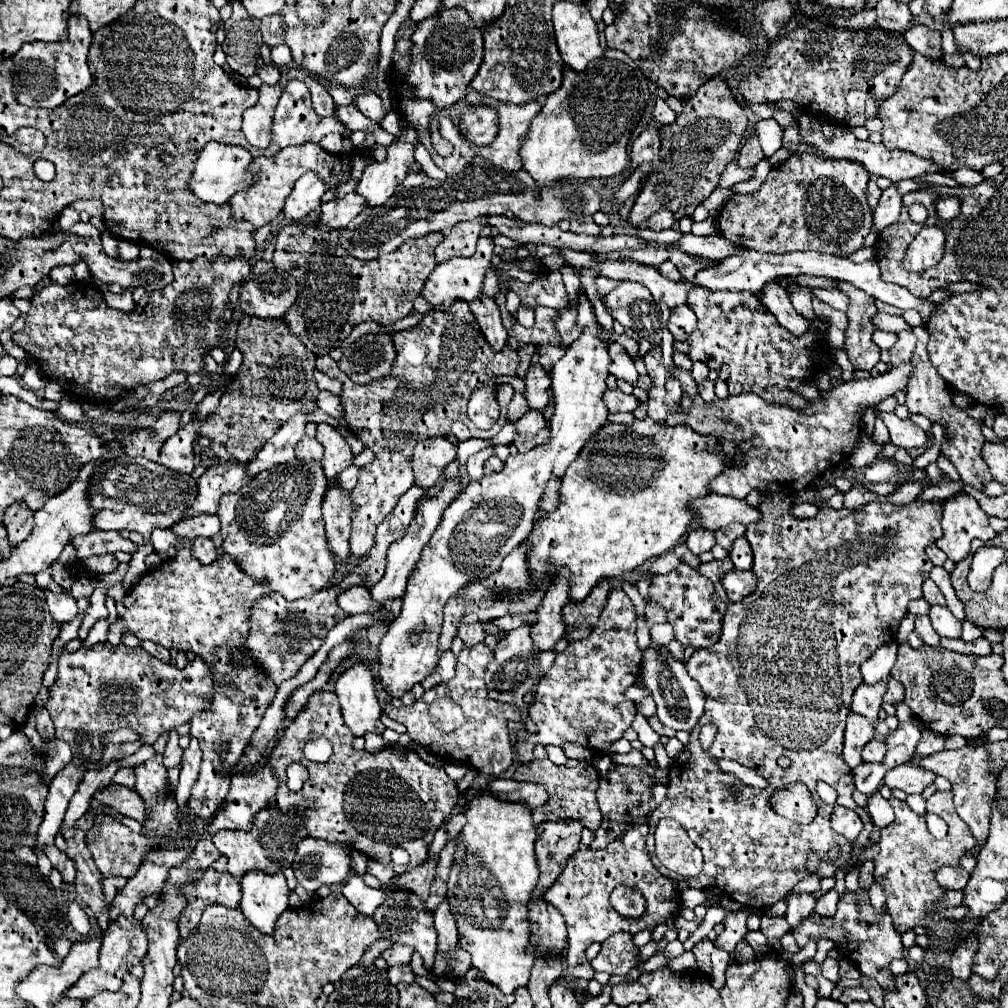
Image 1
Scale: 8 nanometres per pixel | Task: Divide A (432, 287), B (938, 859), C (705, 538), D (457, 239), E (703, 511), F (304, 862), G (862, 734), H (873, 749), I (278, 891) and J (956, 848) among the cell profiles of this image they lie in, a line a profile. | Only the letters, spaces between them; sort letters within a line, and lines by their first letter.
A
B J
C
D
E
F
G
H
I

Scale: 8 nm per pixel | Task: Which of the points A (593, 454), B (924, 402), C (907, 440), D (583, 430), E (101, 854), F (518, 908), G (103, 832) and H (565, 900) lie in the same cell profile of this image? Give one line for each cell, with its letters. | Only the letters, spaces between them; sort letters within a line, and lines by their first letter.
A
B
C
D
E G
F
H

